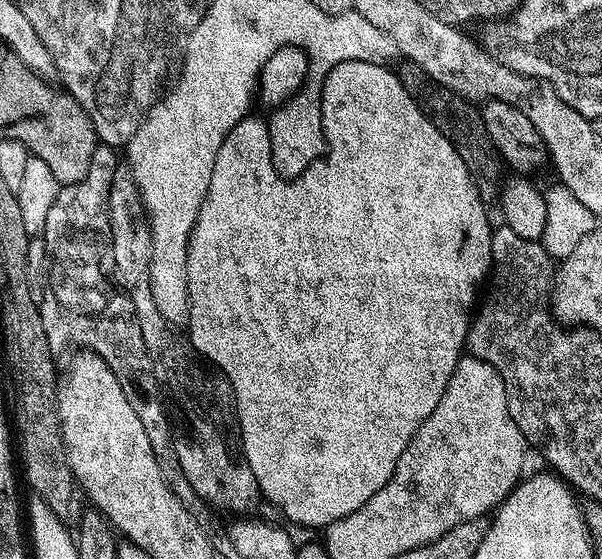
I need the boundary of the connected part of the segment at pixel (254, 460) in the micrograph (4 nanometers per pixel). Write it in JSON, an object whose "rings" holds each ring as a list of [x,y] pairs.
{"rings":[[[353,59],[347,65],[336,65],[333,68],[331,84],[327,89],[327,117],[332,125],[331,132],[327,137],[327,152],[314,168],[302,176],[286,179],[280,177],[277,173],[275,158],[269,150],[269,126],[264,120],[256,121],[253,115],[249,115],[246,116],[245,120],[239,122],[227,135],[227,139],[223,139],[223,147],[219,147],[219,155],[215,155],[215,167],[211,171],[211,183],[207,187],[203,207],[199,207],[199,215],[195,219],[195,227],[191,231],[189,246],[187,247],[187,287],[184,292],[189,296],[189,306],[187,306],[189,314],[188,340],[191,342],[192,348],[196,349],[206,362],[214,361],[222,369],[218,370],[229,383],[231,397],[234,397],[232,400],[238,406],[241,404],[245,408],[243,411],[240,410],[239,413],[240,420],[244,425],[244,428],[241,429],[241,446],[245,449],[245,458],[257,480],[260,496],[264,500],[266,497],[286,517],[286,522],[303,525],[312,531],[324,530],[331,523],[359,511],[359,507],[363,507],[363,503],[367,503],[367,499],[371,499],[371,495],[375,495],[389,482],[395,471],[395,463],[399,463],[399,455],[403,455],[407,443],[415,435],[415,431],[419,431],[419,427],[427,419],[430,409],[434,409],[439,404],[439,399],[443,399],[443,391],[447,387],[447,383],[451,379],[451,375],[455,371],[455,367],[467,345],[469,322],[475,309],[475,302],[479,297],[479,290],[488,278],[493,264],[491,259],[491,239],[493,235],[491,224],[489,225],[489,217],[485,214],[486,206],[477,194],[477,188],[467,171],[467,167],[463,167],[463,159],[459,159],[459,151],[455,151],[455,147],[450,141],[430,123],[427,115],[423,115],[423,111],[414,103],[411,95],[407,95],[407,91],[401,80],[397,78],[396,72],[384,64],[381,65],[376,65],[376,60],[373,59],[370,59],[367,63],[359,63]]]}

